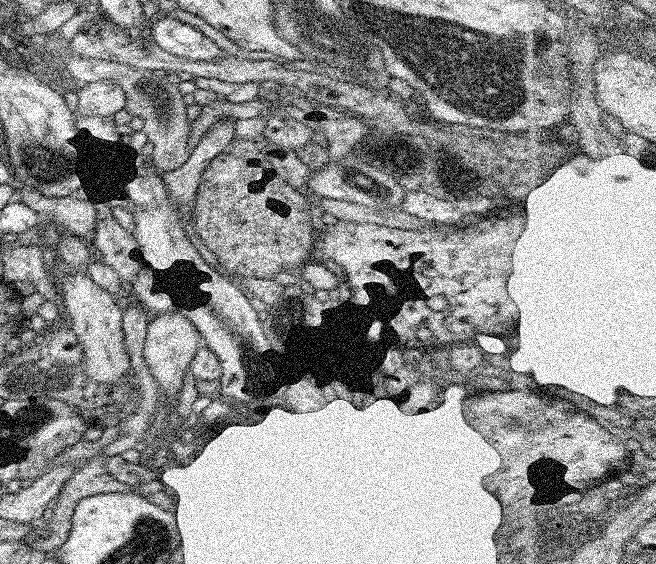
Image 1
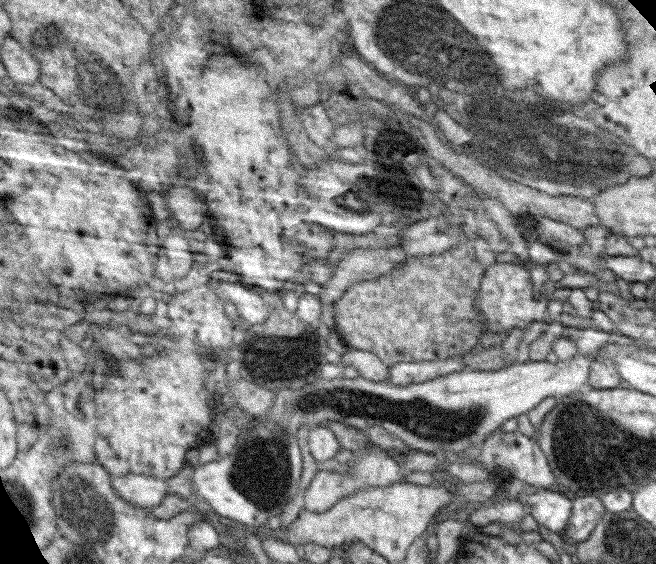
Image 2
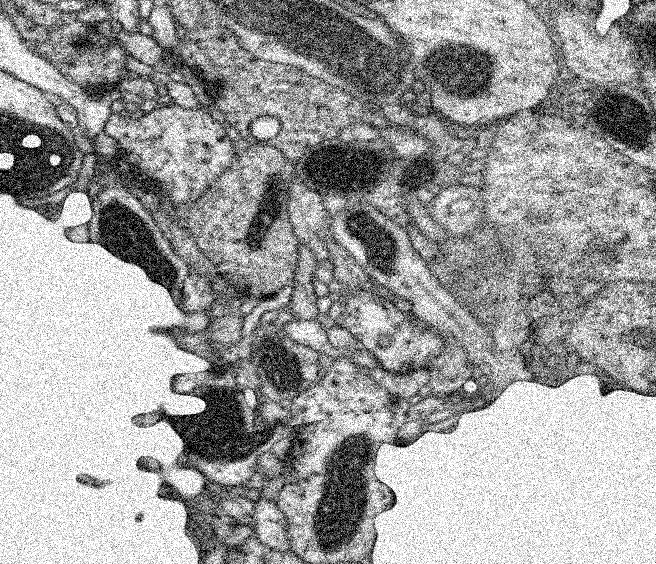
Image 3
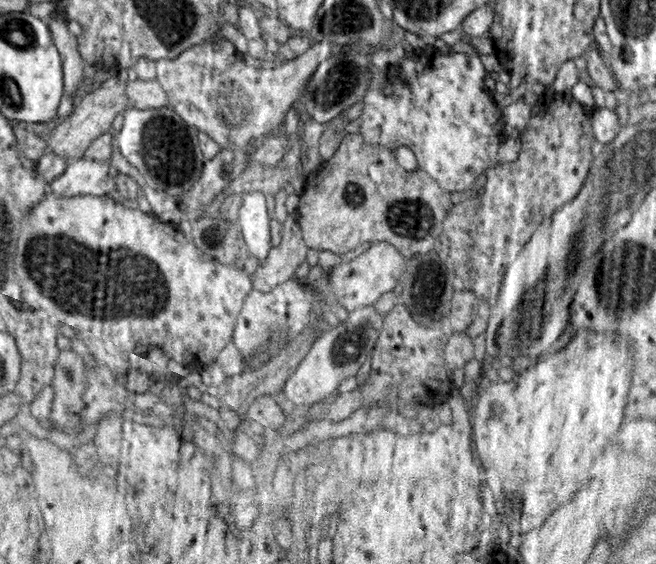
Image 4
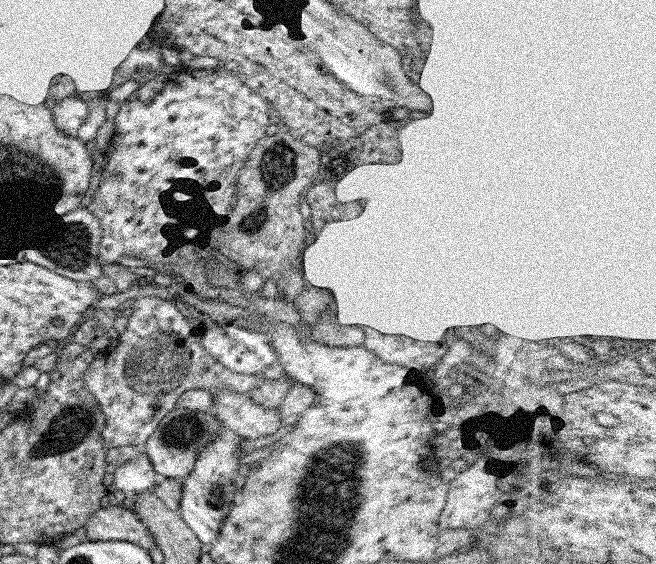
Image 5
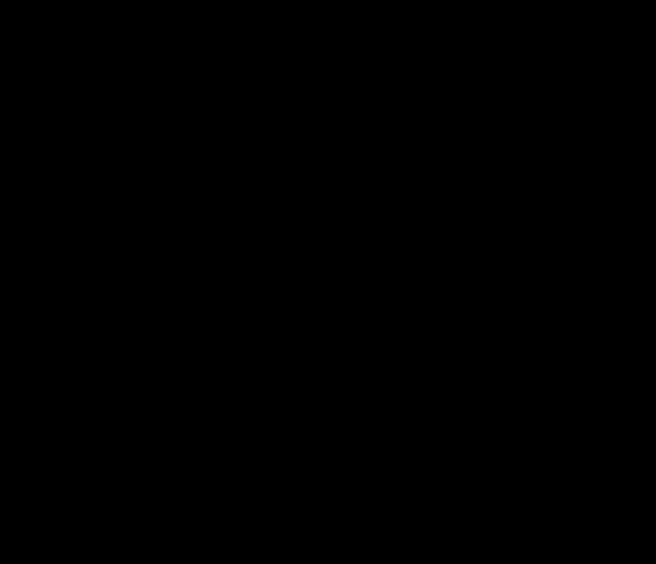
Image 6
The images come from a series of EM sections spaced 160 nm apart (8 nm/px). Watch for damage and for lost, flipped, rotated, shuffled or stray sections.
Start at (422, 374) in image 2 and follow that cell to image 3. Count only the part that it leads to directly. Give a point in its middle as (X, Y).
(198, 299)

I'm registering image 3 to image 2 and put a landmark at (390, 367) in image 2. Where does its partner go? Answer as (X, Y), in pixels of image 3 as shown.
(214, 274)

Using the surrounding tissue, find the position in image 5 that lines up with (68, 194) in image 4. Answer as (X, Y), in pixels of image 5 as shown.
(227, 544)

